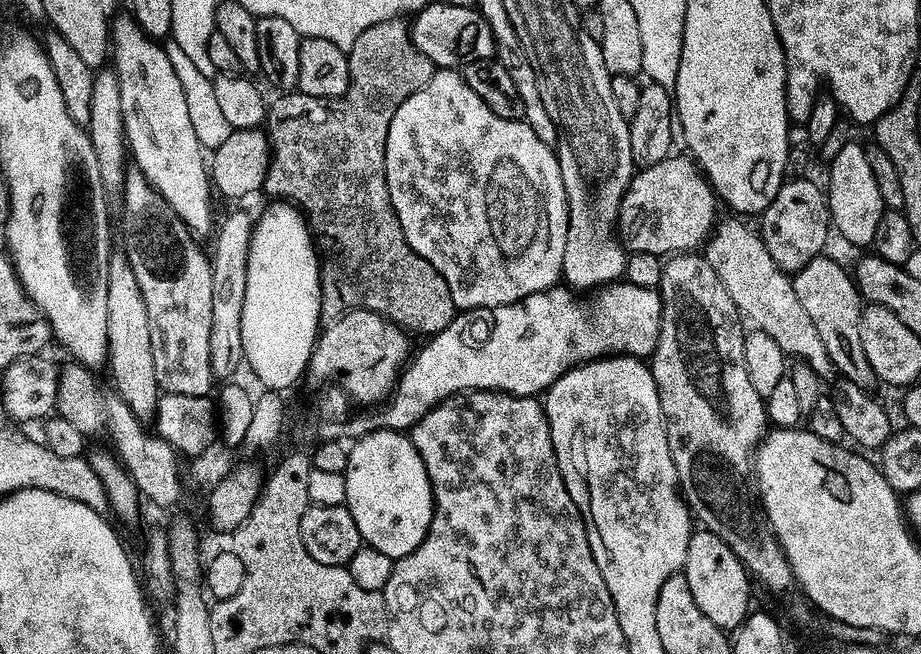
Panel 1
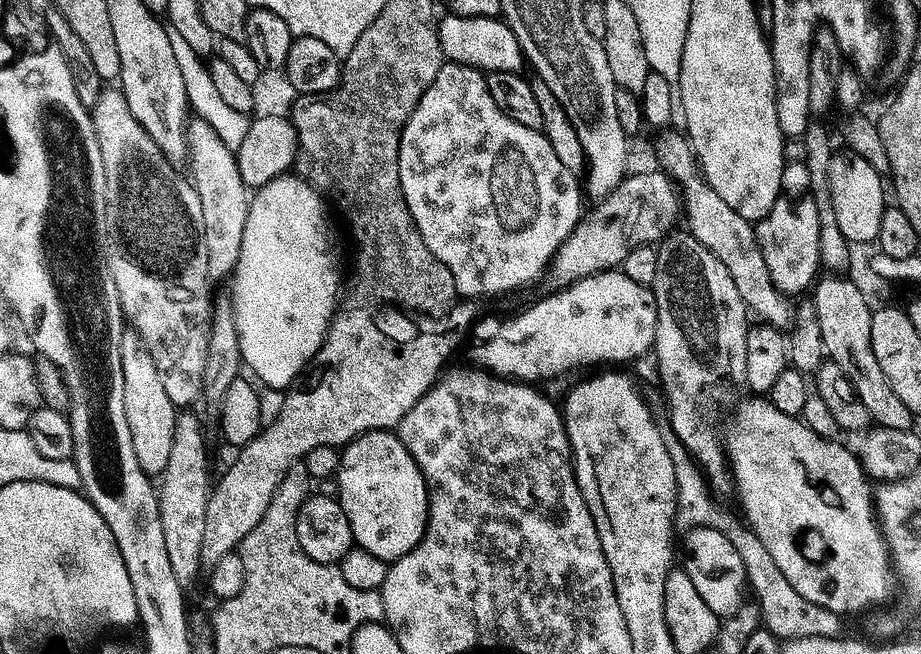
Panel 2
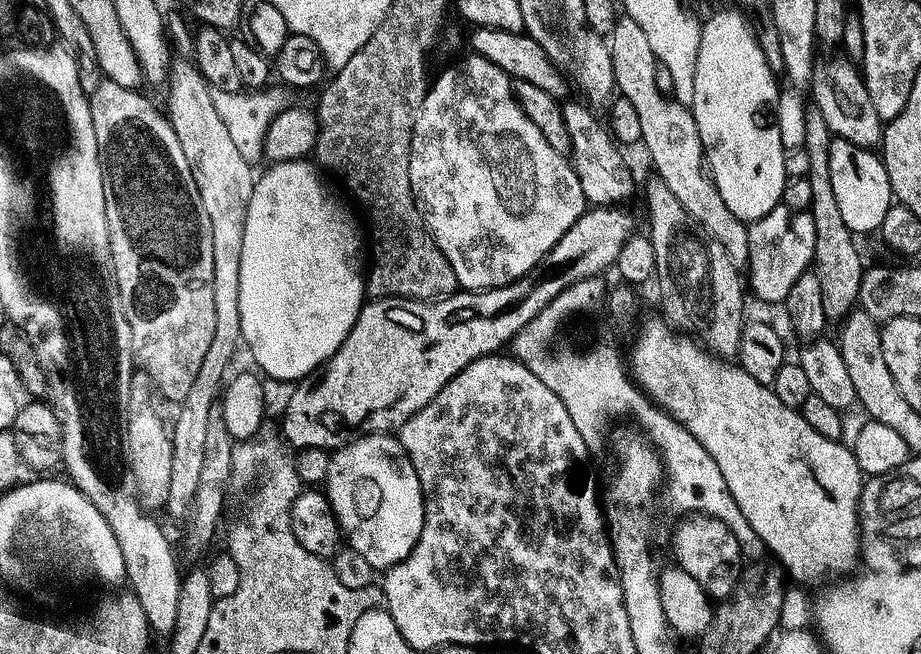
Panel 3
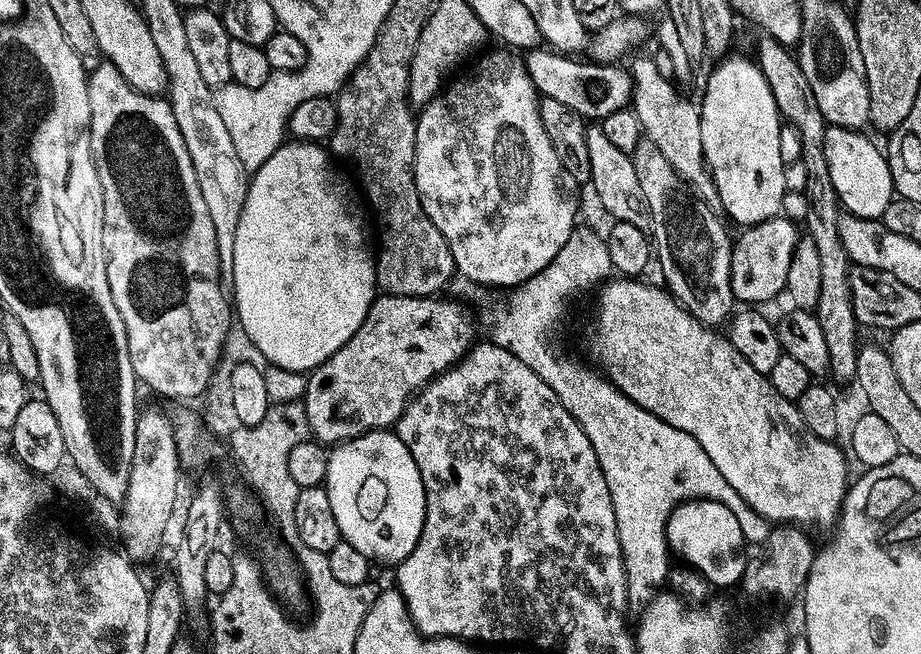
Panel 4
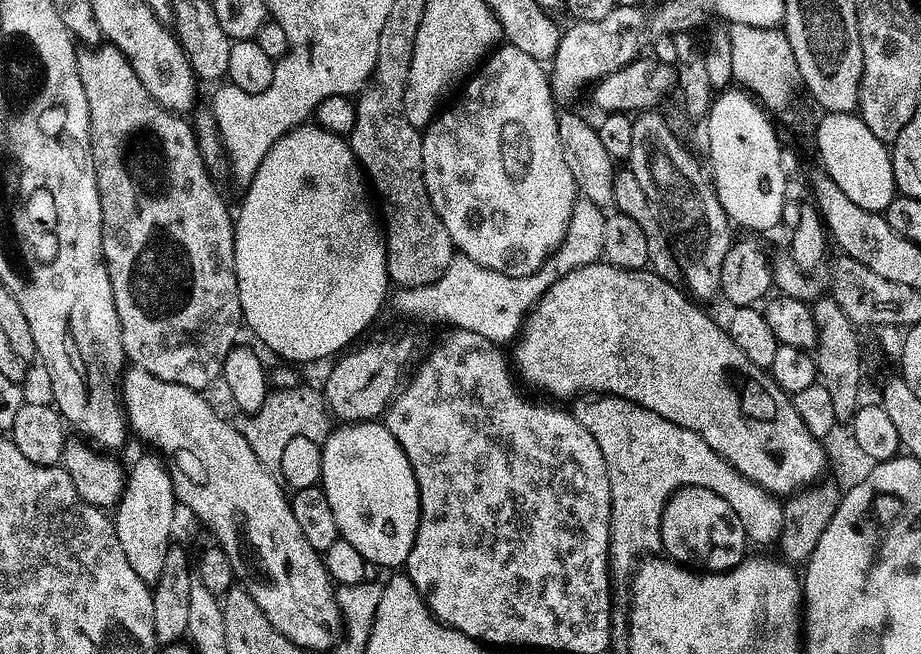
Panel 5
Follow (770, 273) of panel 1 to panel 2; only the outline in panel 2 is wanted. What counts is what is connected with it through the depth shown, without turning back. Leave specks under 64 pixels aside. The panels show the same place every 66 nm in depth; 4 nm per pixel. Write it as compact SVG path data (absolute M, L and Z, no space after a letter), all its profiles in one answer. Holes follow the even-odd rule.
M669 131L667 134L664 134L664 135L669 134L669 136L664 136L661 138L660 145L658 145L656 148L656 156L658 159L660 159L661 165L659 164L659 167L663 169L663 171L667 173L667 175L671 177L673 181L675 181L675 183L678 185L679 191L682 193L682 204L686 211L686 220L688 216L687 231L690 233L691 236L694 237L694 239L696 239L698 243L700 243L702 246L706 246L706 250L710 250L710 254L714 254L714 258L718 258L718 262L722 262L722 266L726 266L726 270L730 270L730 278L734 278L734 286L738 286L738 294L742 294L742 298L748 304L749 309L751 309L751 311L755 313L755 315L757 312L757 314L760 315L759 319L763 321L763 323L771 324L772 327L781 330L787 329L789 325L793 323L794 308L793 305L791 306L788 305L791 304L789 297L785 296L783 292L780 292L774 286L774 282L770 278L770 270L766 266L766 258L764 257L764 255L762 254L762 250L760 249L760 243L758 242L758 238L756 237L756 230L753 221L747 220L746 218L742 218L742 214L738 214L734 210L730 210L730 206L726 206L726 202L722 202L722 198L718 198L718 194L714 191L713 188L710 187L710 185L708 185L707 180L704 179L704 174L700 166L700 161L697 160L695 152L692 151L692 146L687 135L680 133L679 136L678 133L676 132L671 133L671 132L672 131Z

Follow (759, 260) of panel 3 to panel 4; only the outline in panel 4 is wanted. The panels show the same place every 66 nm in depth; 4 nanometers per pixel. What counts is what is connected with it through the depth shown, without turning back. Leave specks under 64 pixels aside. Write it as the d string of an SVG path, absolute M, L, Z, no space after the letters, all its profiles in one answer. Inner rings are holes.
M777 218L765 224L753 224L735 241L732 250L732 289L744 306L764 306L785 295L790 266L802 239L802 232L791 220Z

